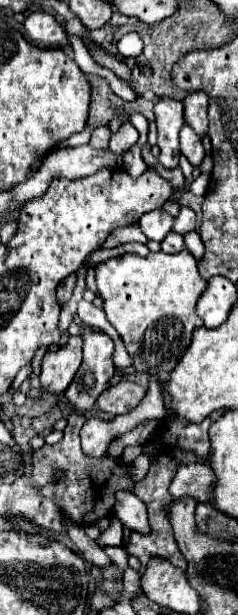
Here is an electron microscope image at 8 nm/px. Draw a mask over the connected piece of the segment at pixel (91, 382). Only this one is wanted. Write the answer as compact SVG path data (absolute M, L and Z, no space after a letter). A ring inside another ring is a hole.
M87 326L83 328L81 336L83 336L83 364L63 396L71 408L87 412L95 406L99 394L109 388L109 380L115 376L113 364L115 344L111 336L91 332L91 328Z

